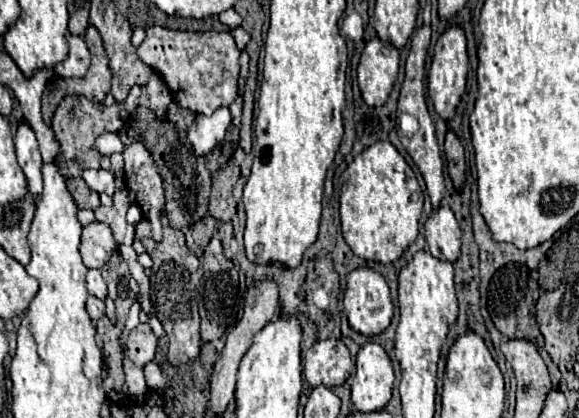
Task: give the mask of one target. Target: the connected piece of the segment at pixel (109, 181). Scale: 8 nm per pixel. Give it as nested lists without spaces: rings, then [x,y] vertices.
[[[88,170],[88,174],[84,176],[86,184],[96,190],[96,192],[104,192],[108,196],[114,196],[114,174],[110,170]]]

